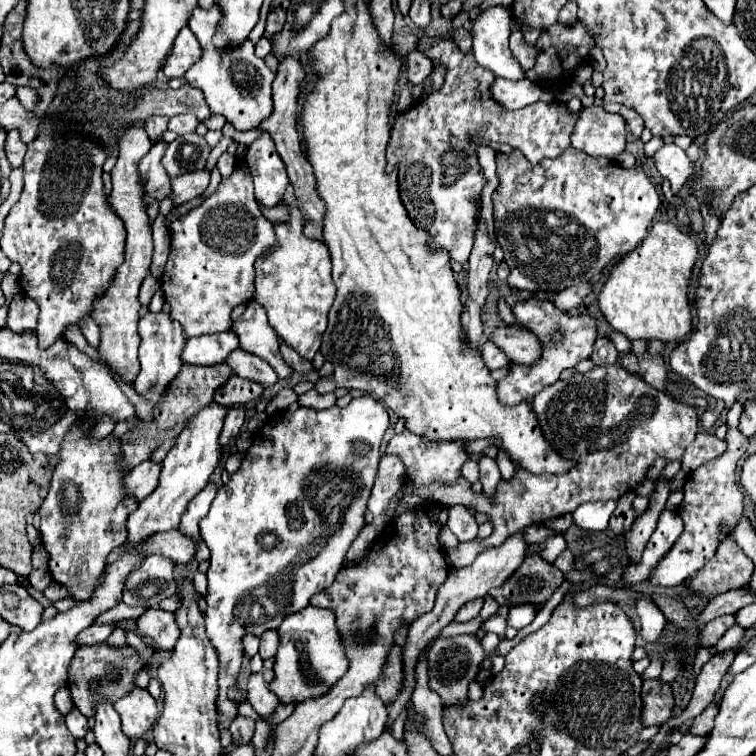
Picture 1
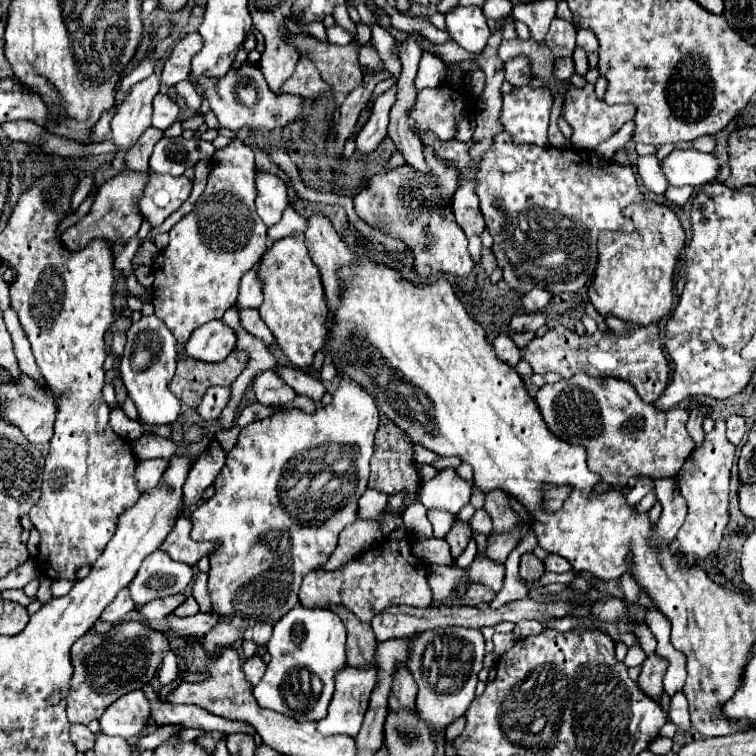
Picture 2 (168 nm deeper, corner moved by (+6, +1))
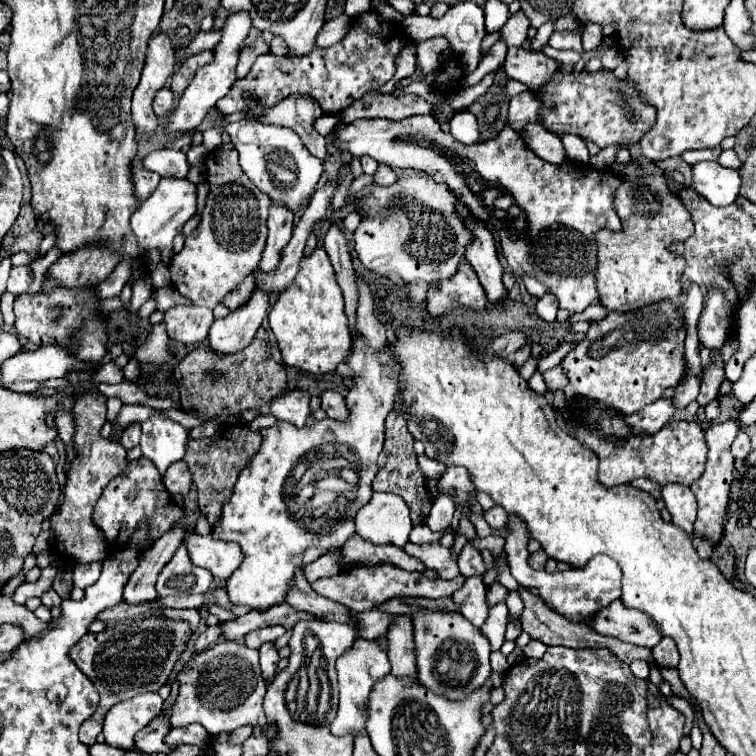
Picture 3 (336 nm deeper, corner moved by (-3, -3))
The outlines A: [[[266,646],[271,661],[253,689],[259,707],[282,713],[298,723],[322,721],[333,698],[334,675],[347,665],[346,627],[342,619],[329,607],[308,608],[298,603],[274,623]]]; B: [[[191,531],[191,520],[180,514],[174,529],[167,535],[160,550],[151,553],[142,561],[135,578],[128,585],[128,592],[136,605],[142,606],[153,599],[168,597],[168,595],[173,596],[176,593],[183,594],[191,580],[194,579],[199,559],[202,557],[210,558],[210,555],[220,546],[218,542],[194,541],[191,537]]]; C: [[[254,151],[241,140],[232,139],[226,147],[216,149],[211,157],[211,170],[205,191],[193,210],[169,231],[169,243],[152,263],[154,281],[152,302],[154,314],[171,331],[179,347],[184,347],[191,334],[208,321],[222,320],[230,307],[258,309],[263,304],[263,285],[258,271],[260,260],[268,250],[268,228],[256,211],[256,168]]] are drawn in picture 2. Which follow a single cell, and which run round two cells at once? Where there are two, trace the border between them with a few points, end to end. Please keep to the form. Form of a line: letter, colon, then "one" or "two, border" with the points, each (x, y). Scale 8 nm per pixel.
A: one
B: two, border (160, 550), (164, 550), (175, 560), (185, 562), (194, 569)
C: two, border (258, 263), (254, 264), (239, 280), (236, 305)

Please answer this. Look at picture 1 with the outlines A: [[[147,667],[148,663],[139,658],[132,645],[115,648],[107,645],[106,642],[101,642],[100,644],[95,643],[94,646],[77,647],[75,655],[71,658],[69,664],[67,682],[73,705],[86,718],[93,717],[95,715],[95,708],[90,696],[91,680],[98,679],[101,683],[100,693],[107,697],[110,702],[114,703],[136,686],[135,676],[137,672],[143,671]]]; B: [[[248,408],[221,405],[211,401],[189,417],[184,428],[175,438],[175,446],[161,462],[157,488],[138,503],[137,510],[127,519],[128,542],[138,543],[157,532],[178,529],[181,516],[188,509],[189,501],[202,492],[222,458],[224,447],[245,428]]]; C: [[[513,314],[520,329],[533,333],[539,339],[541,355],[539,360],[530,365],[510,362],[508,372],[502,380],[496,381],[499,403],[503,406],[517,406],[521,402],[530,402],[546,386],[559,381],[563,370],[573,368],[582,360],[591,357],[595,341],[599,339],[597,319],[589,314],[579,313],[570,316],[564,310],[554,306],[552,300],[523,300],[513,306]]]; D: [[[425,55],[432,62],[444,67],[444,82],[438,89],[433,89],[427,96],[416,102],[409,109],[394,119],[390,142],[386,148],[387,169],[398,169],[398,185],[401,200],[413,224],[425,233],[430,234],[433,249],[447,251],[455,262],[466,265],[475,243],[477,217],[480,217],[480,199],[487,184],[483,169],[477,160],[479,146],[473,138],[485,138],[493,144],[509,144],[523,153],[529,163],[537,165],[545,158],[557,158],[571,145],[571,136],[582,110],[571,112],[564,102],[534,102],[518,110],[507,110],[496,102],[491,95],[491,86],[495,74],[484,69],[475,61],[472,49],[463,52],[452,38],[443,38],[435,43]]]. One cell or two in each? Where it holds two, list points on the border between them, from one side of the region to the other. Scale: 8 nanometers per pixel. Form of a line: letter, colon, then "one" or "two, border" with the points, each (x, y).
A: one
B: two, border (232, 408), (225, 414), (219, 437), (223, 448)
C: one
D: one

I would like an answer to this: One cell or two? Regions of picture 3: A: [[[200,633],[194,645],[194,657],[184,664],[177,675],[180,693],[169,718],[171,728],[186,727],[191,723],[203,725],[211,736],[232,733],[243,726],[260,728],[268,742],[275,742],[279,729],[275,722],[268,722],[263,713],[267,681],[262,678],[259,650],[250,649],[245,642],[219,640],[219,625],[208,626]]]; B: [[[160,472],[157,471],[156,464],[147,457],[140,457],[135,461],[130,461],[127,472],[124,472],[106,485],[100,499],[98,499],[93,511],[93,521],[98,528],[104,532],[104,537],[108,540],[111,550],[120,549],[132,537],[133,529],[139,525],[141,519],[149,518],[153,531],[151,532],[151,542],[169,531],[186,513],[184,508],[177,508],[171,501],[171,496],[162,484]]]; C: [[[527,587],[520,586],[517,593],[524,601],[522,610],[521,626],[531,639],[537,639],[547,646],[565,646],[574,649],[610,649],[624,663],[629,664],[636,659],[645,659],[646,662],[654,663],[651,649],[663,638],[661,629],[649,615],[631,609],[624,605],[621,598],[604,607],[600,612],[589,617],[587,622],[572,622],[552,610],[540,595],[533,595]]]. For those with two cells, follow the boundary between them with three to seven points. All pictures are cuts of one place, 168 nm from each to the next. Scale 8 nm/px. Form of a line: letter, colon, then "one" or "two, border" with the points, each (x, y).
A: two, border (219, 640), (206, 648), (194, 656)
B: one
C: two, border (585, 622), (588, 627), (601, 634), (615, 636), (639, 646), (646, 646), (650, 650)

